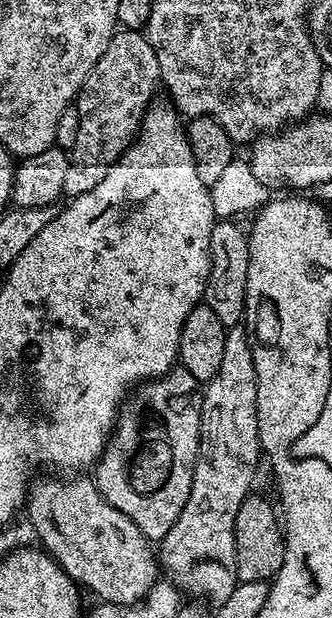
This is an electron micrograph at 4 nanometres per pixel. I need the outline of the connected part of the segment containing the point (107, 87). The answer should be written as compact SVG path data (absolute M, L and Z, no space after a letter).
M137 29L114 31L107 49L103 49L103 57L99 57L95 69L91 69L75 100L79 113L79 137L75 137L67 165L67 178L63 180L66 196L91 193L91 189L107 177L121 154L136 139L143 117L154 102L153 94L161 86L159 61L148 38Z

